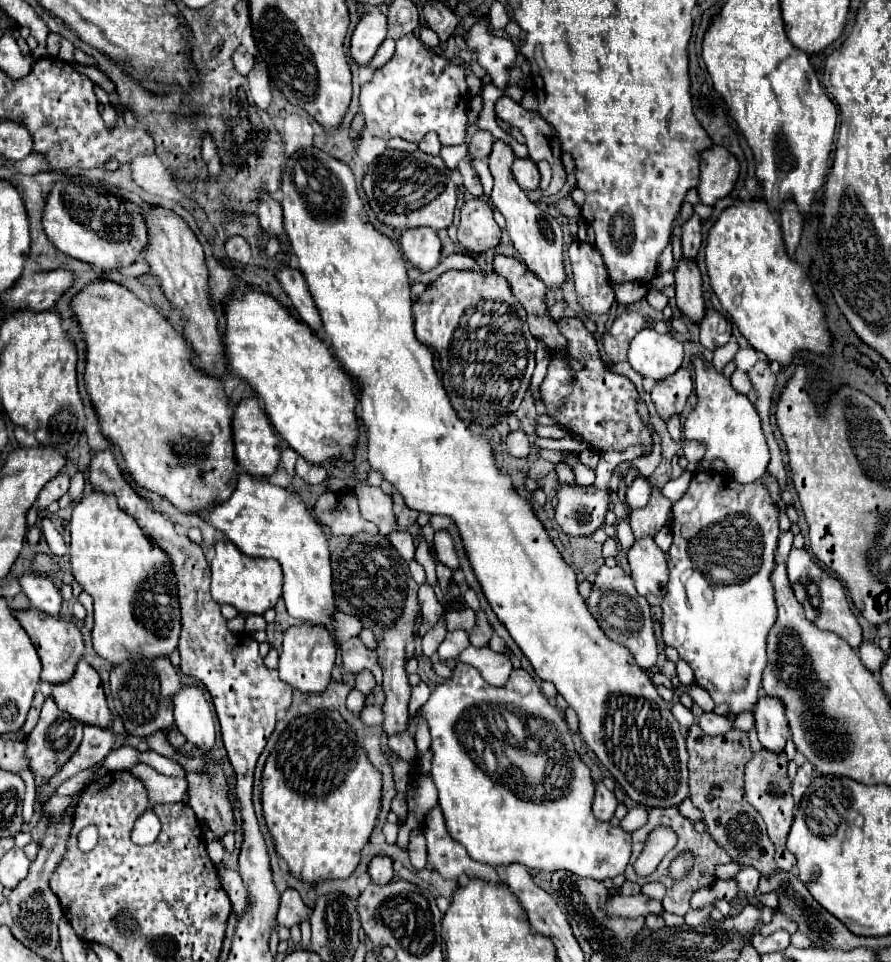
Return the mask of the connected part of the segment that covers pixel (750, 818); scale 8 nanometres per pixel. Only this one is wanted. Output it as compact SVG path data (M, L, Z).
M697 724L687 732L689 752L689 798L703 812L707 832L727 850L733 862L755 866L761 876L771 878L775 866L775 846L767 836L761 814L747 802L743 790L743 772L747 762L753 758L747 732L731 730L721 736L705 734Z

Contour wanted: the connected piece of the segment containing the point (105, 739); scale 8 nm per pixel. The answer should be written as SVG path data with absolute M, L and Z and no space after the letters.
M87 724L83 742L81 742L79 750L75 752L75 758L71 758L71 762L67 762L67 766L63 766L63 770L59 772L59 778L55 778L55 782L51 782L51 786L47 786L47 794L43 794L43 798L39 798L35 814L39 814L39 808L43 806L43 802L55 792L55 788L61 782L65 782L67 778L71 778L73 774L77 774L85 768L101 764L107 758L107 754L119 746L137 746L137 738L127 736L123 742L117 742L117 736L109 728Z

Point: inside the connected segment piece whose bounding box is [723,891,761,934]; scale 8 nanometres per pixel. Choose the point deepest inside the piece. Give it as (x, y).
(747, 920)

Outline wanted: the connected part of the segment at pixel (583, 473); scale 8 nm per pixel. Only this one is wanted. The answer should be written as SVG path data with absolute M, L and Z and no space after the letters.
M565 452L567 454L567 464L575 470L575 476L577 476L577 484L593 484L595 482L595 470L583 466L579 460L577 460L577 454L575 452Z

